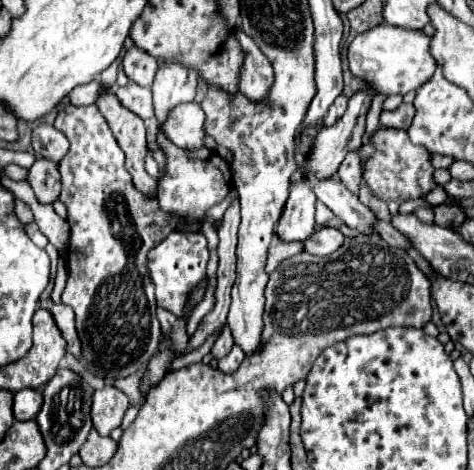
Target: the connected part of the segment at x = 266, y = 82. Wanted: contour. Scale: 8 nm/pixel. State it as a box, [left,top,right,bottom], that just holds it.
[235,27,273,101]

